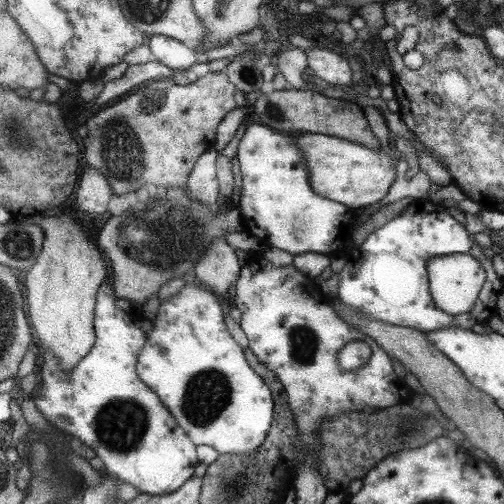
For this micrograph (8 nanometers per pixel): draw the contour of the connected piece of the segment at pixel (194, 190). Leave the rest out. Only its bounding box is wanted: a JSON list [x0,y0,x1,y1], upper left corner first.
[188,149,220,212]

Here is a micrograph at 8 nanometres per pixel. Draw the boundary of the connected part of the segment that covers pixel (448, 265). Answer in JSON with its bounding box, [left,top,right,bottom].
[428,252,486,316]

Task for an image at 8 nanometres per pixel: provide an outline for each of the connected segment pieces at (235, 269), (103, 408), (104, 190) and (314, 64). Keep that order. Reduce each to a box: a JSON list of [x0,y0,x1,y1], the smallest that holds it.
[[196,237,240,294],[30,282,198,495],[76,169,115,216],[306,49,352,86]]

